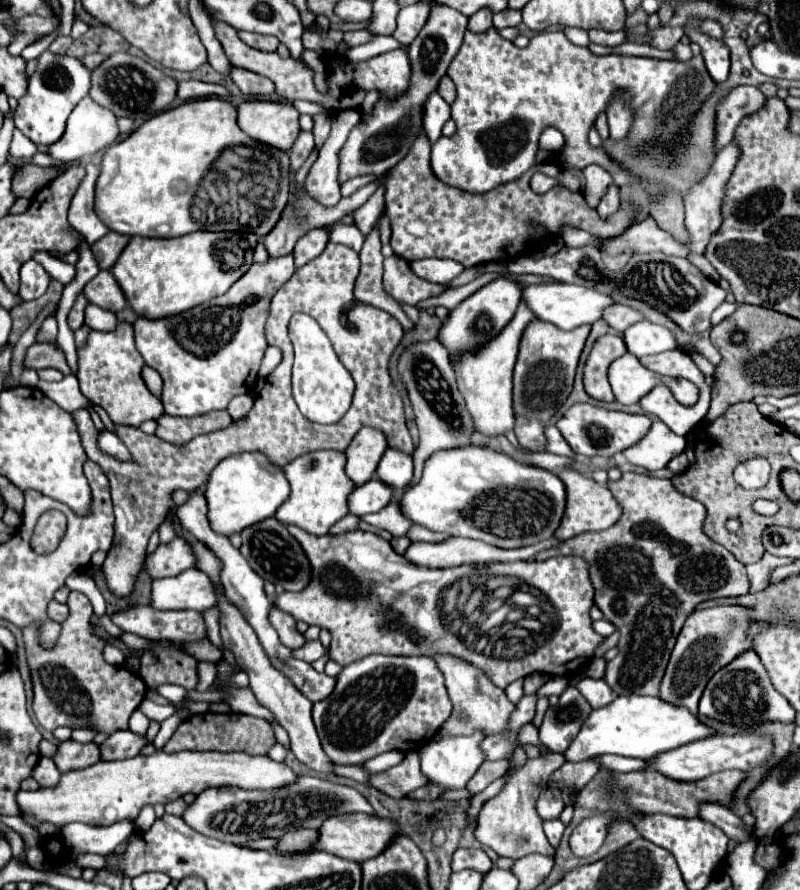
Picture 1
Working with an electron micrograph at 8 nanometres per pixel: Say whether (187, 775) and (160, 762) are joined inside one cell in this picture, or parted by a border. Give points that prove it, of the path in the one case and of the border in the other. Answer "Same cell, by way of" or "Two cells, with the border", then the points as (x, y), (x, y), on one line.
Same cell, by way of (174, 769)

